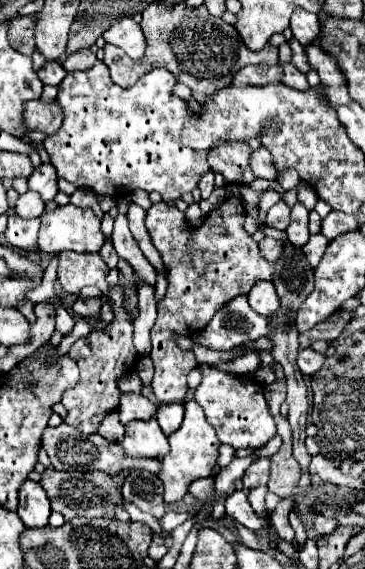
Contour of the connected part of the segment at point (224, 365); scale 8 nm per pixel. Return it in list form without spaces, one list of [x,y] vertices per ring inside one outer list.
[[[246,353],[246,355],[242,355],[240,359],[236,359],[234,363],[230,361],[222,361],[222,363],[216,364],[211,364],[213,367],[216,369],[220,369],[220,371],[224,372],[229,372],[229,371],[234,371],[234,373],[238,373],[238,375],[254,375],[256,373],[256,369],[258,367],[262,367],[260,365],[260,361],[256,361],[256,353]]]

